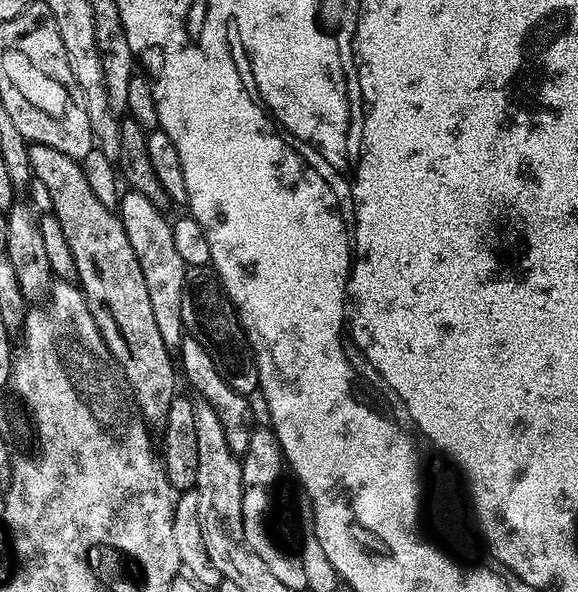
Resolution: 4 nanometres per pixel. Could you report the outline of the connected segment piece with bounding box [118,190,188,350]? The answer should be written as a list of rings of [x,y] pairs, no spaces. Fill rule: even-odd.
[[[131,190],[121,195],[118,215],[126,230],[126,238],[130,238],[130,246],[134,246],[134,254],[138,258],[138,266],[142,266],[142,278],[146,278],[146,290],[150,290],[150,306],[154,310],[154,322],[158,322],[158,331],[162,333],[162,342],[166,342],[169,350],[180,347],[185,335],[182,322],[182,286],[188,268],[182,262],[178,249],[174,247],[172,220],[164,217],[165,213],[146,194],[138,194]]]

